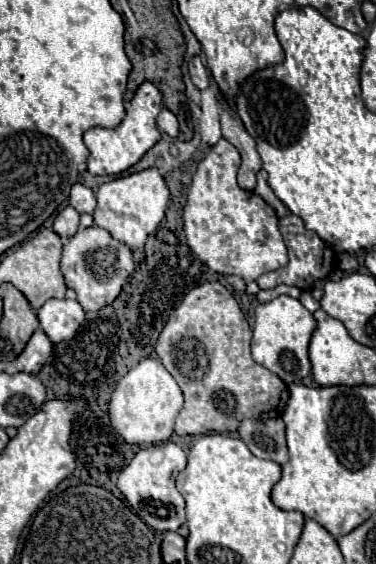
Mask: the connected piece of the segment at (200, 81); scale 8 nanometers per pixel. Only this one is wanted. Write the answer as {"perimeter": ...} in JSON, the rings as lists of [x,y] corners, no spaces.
{"perimeter":[[[195,56],[191,62],[189,62],[189,74],[191,74],[191,80],[193,84],[199,88],[199,90],[207,90],[209,88],[209,76],[207,76],[207,70],[205,66],[201,64],[199,56]]]}

